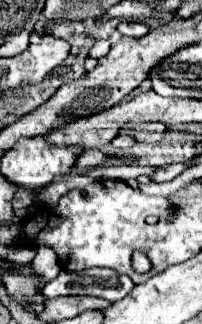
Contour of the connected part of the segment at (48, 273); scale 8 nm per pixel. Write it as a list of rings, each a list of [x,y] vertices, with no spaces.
[[[39,247],[37,255],[31,261],[31,269],[33,269],[33,275],[37,275],[45,283],[49,283],[49,281],[53,281],[59,275],[62,267],[53,249],[50,247]]]

